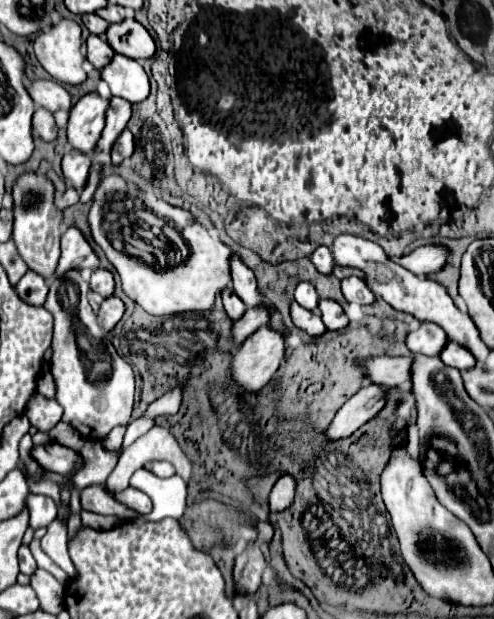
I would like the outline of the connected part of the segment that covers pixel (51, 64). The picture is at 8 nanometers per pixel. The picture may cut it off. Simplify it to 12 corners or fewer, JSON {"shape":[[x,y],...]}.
{"shape":[[59,20],[35,40],[35,56],[57,82],[79,86],[81,28]]}

